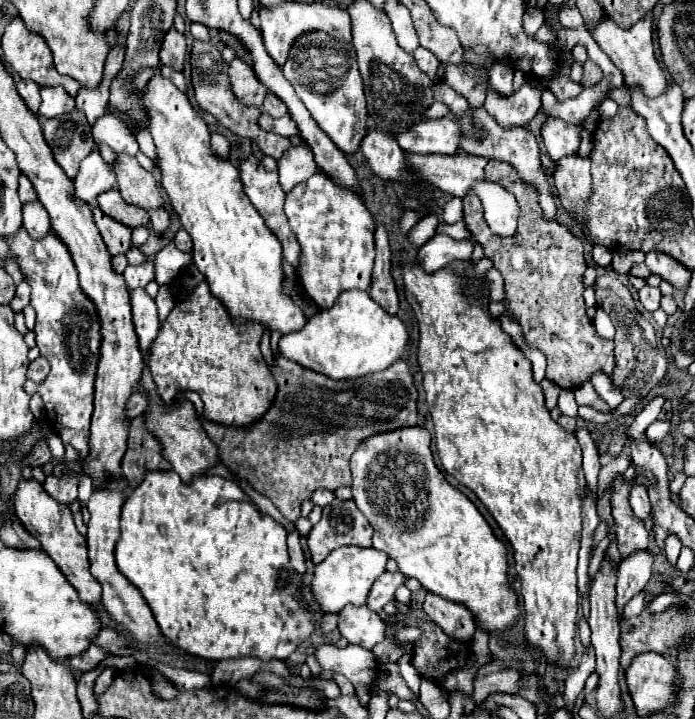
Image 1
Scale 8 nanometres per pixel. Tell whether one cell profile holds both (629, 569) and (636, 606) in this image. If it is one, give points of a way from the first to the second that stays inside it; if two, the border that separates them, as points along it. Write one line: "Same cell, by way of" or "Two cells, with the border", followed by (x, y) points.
Two cells, with the border (622, 616), (624, 606), (632, 599), (632, 597), (638, 594), (638, 592), (644, 591)

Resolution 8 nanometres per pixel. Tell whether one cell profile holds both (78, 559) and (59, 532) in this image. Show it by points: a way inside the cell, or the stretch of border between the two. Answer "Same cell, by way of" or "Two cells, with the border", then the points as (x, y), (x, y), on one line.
Same cell, by way of (70, 545)

